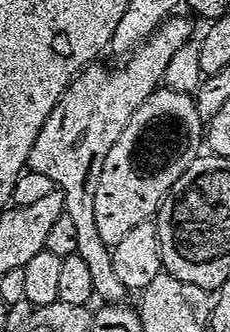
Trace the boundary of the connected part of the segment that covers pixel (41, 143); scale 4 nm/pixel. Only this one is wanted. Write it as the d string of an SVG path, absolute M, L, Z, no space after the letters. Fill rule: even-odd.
M177 17L166 18L165 23L151 37L133 49L132 54L122 61L125 62L122 66L117 66L114 70L104 70L101 64L86 66L61 93L55 108L51 108L51 116L47 116L43 128L39 128L39 136L35 136L35 144L31 144L28 169L43 172L43 176L47 176L47 180L51 180L54 187L65 195L64 213L71 216L71 221L75 223L75 228L79 232L76 254L83 259L88 271L91 272L94 295L98 299L101 297L100 301L105 304L124 303L127 291L125 285L119 280L119 276L115 276L115 264L110 247L103 244L103 240L99 237L99 230L95 228L95 204L93 203L95 184L99 180L103 160L107 160L107 152L111 152L111 144L119 140L123 128L127 128L127 120L131 120L139 104L143 104L143 100L147 100L147 96L151 96L153 91L162 85L171 56L175 56L175 52L179 52L179 48L183 48L183 44L194 37L192 24L185 18Z

